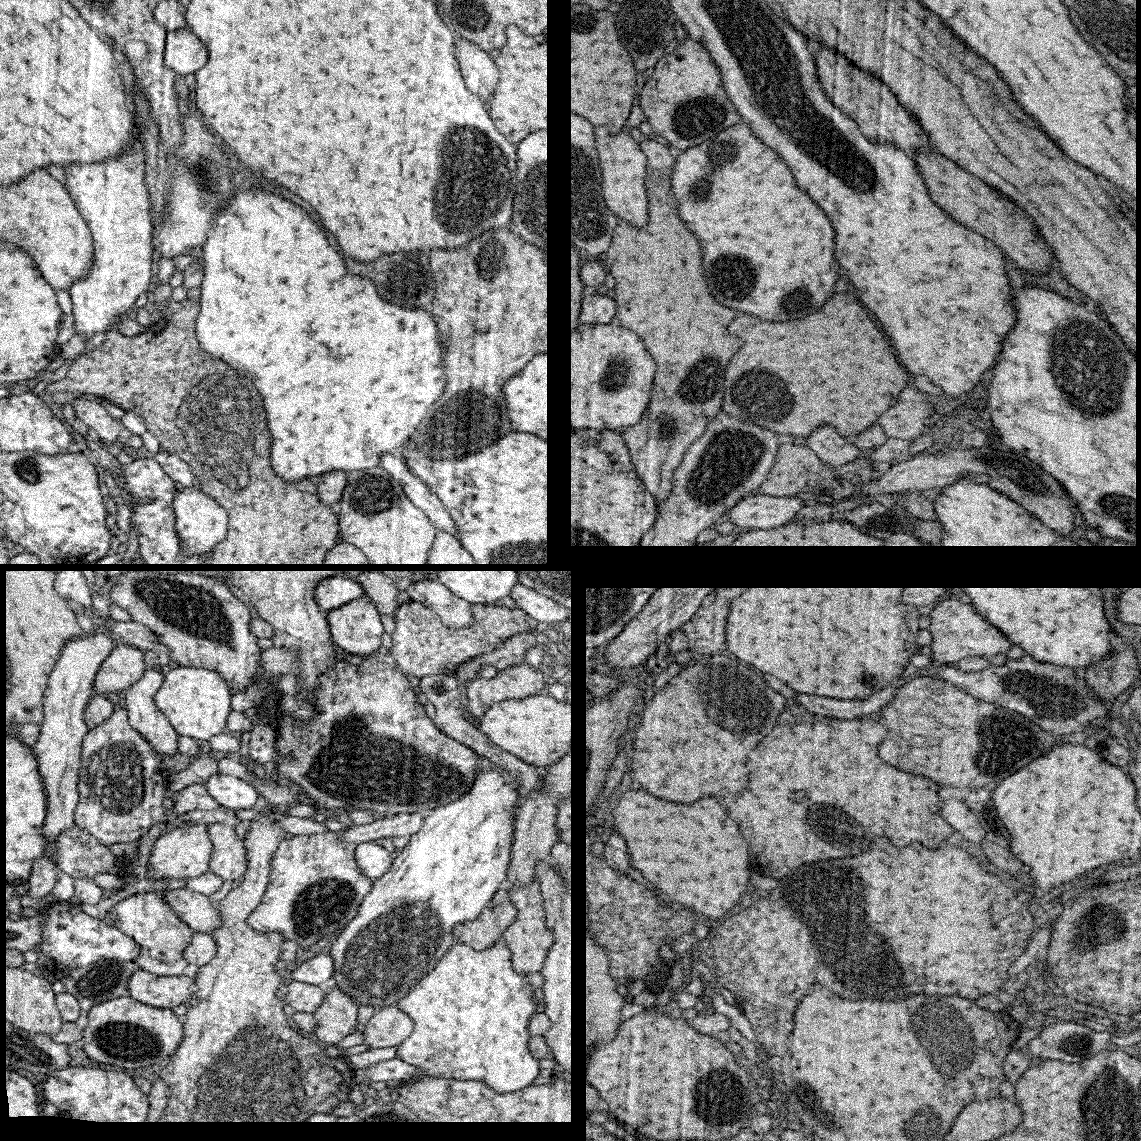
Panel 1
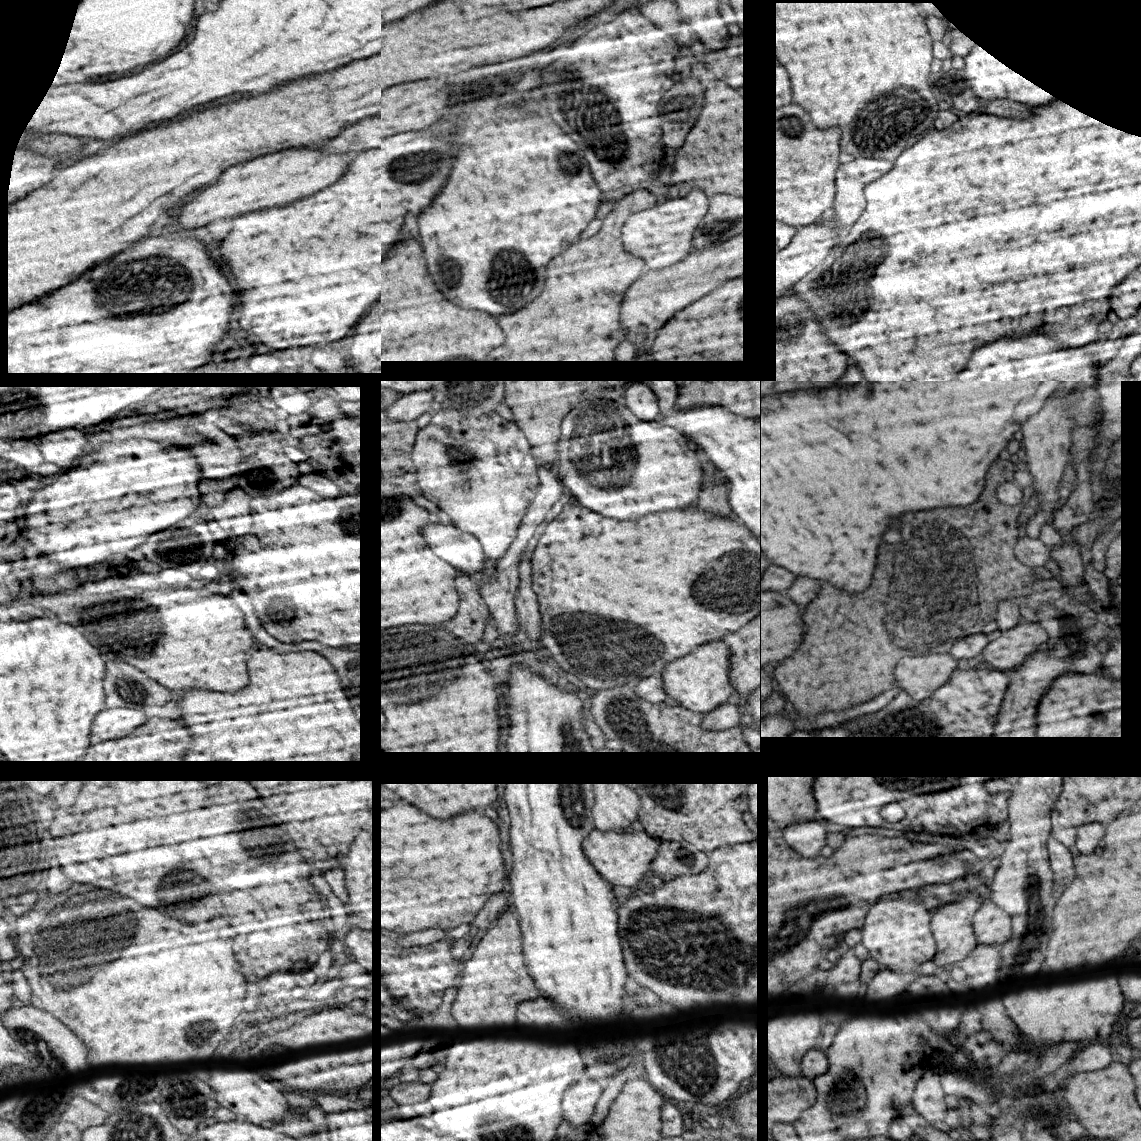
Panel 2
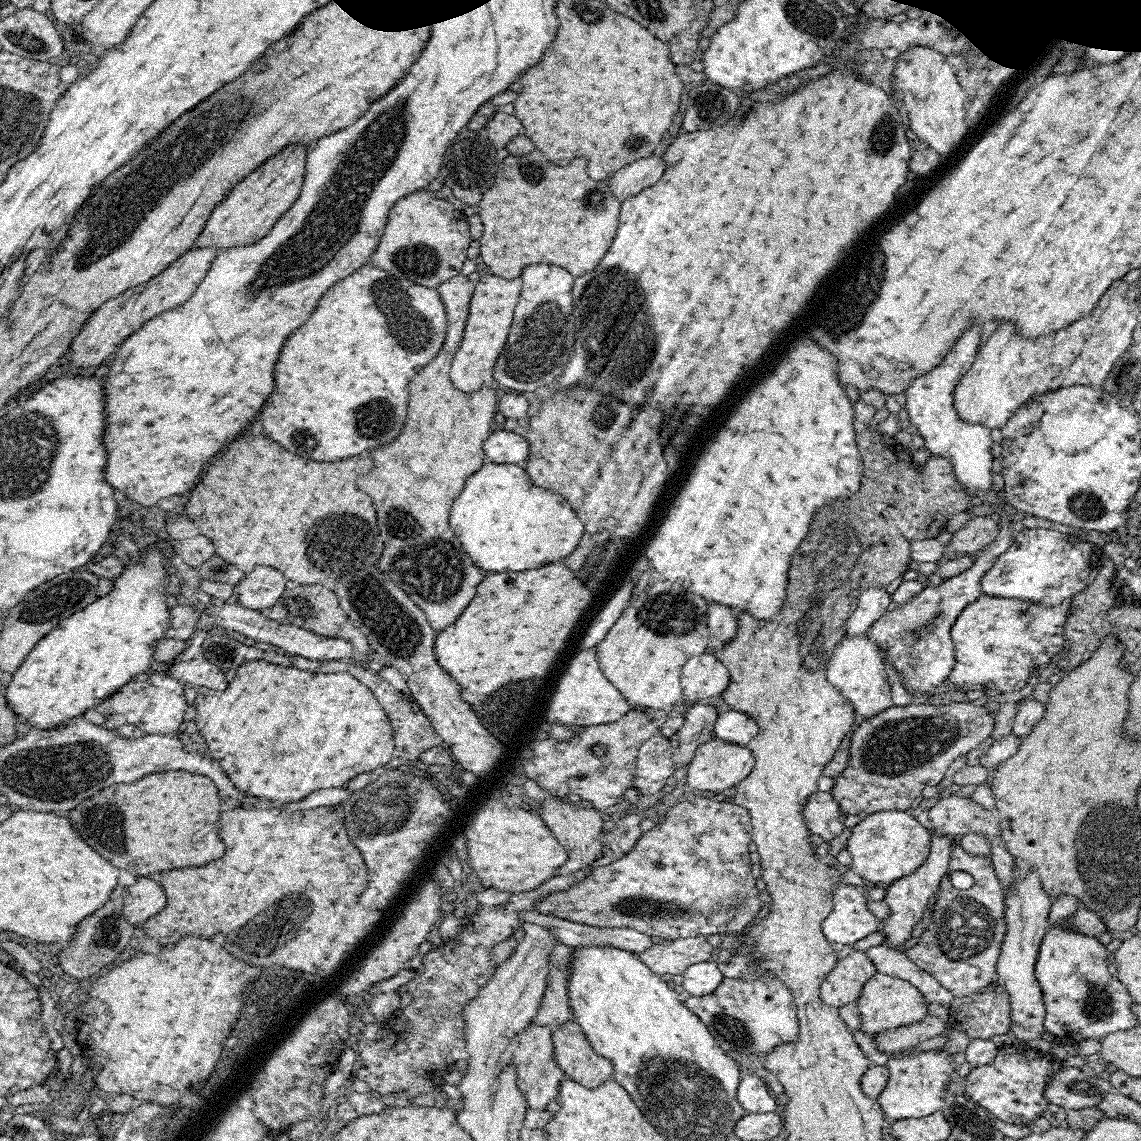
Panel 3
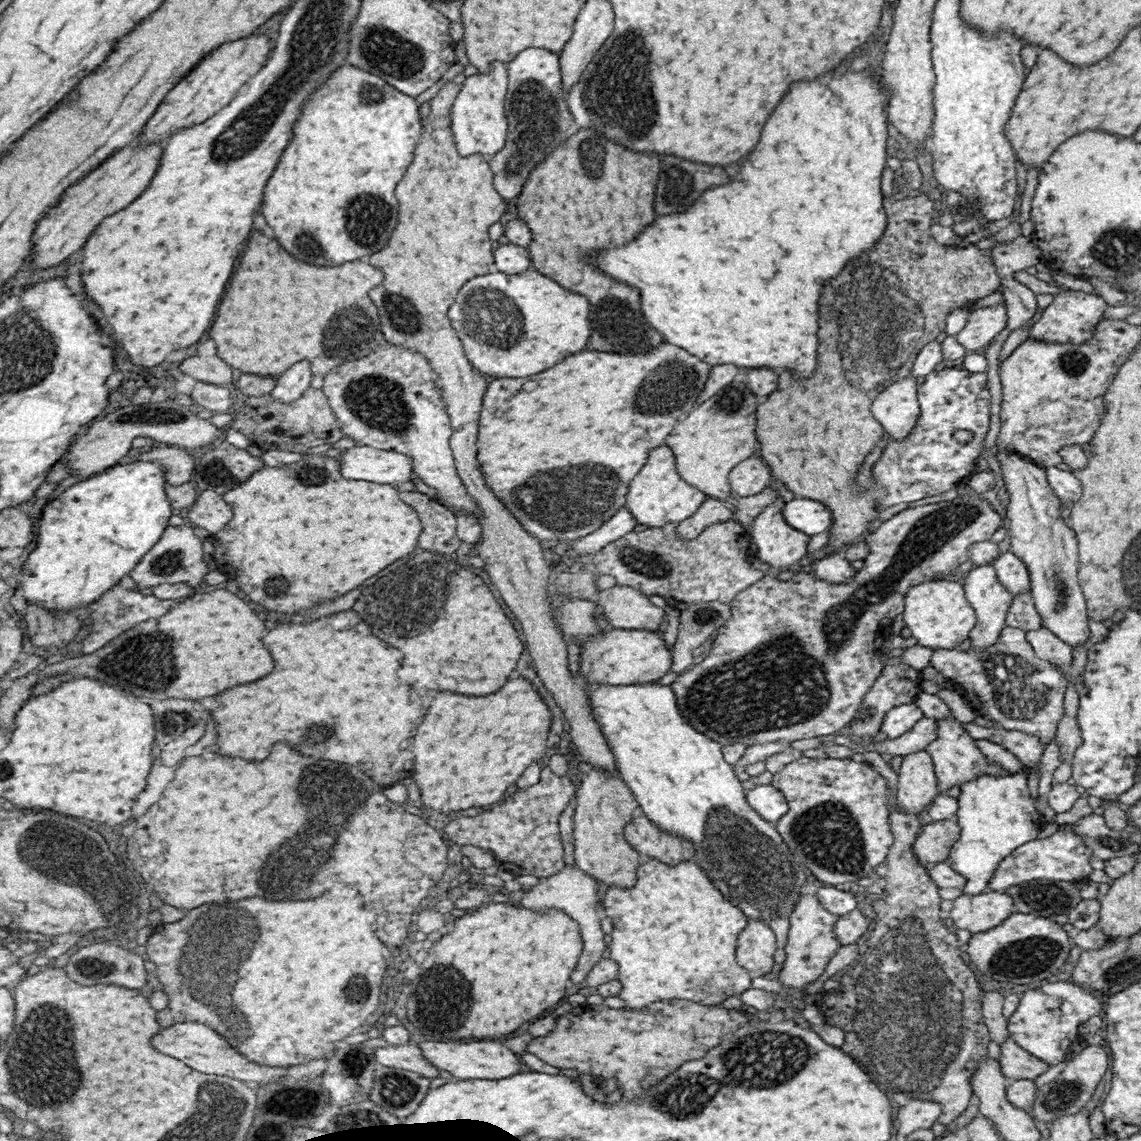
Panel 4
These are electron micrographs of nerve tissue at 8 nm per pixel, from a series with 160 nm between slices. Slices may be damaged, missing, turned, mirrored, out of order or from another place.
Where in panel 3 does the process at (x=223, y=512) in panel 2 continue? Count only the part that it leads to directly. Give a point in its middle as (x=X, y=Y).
(x=202, y=673)

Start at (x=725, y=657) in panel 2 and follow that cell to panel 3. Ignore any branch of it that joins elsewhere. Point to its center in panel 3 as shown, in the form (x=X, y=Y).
(x=580, y=694)

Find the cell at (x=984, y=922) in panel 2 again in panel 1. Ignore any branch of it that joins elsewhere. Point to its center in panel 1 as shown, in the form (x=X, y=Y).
(x=124, y=667)

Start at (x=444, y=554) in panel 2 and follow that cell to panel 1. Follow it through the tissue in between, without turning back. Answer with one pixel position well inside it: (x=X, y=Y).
(x=753, y=511)

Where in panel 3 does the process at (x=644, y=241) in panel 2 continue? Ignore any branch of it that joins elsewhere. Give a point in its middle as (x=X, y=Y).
(x=492, y=318)

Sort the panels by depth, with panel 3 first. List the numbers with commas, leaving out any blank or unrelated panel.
3, 1, 4, 2

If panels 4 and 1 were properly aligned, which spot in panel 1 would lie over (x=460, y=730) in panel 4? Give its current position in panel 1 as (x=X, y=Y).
(x=692, y=824)

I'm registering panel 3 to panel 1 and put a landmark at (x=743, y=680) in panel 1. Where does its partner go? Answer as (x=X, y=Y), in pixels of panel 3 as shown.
(x=372, y=780)

